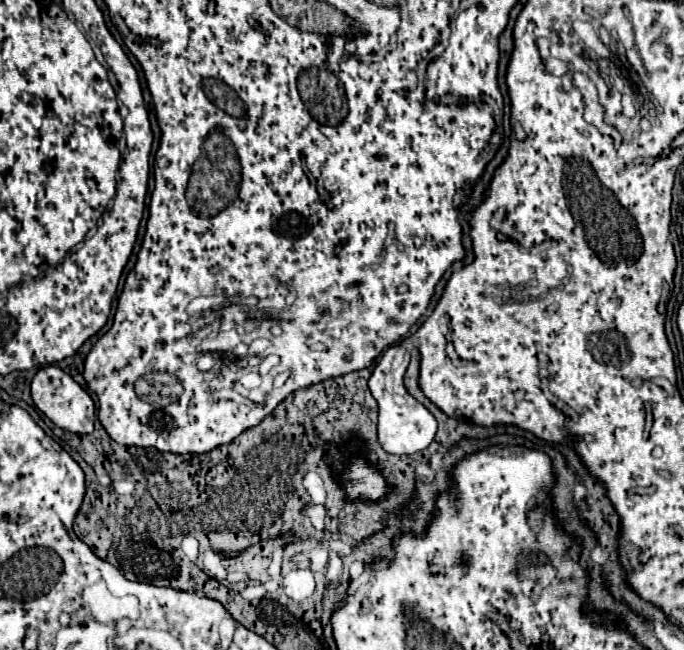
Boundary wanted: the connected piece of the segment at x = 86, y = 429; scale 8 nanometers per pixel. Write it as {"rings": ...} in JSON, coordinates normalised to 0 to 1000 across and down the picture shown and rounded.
{"rings":[[[72,562],[54,571],[48,589],[45,589],[45,608],[51,623],[89,660],[104,663],[104,666],[115,666],[115,669],[130,669],[136,666],[136,651],[139,651],[139,620],[133,614],[133,608],[113,592],[113,586],[98,577],[92,568],[86,568],[83,562]]]}

